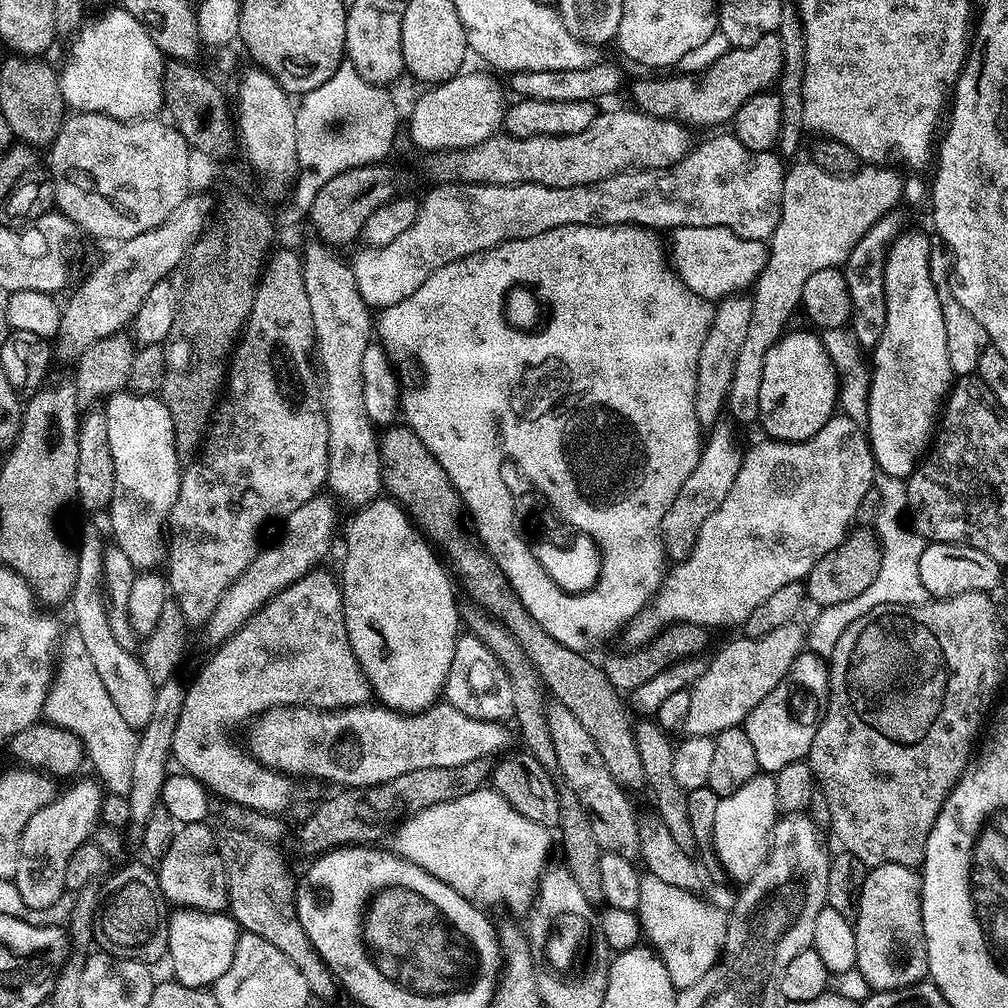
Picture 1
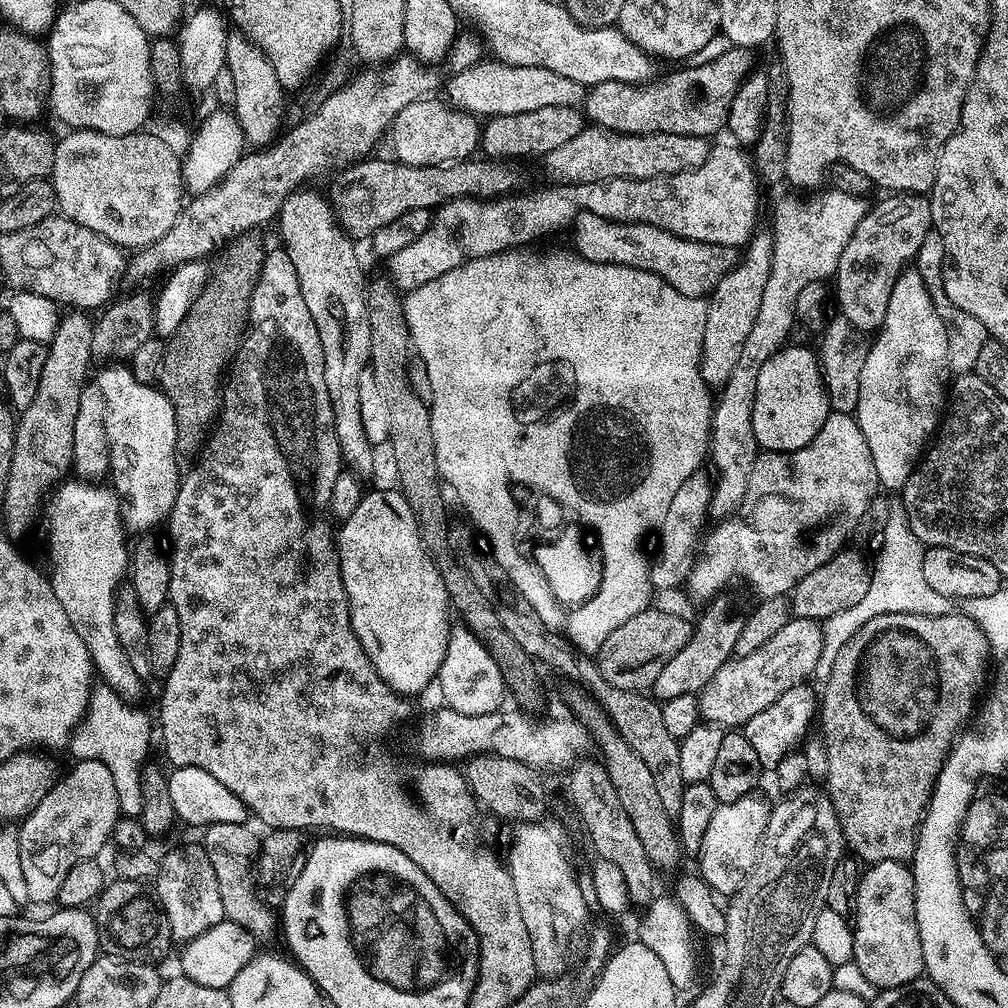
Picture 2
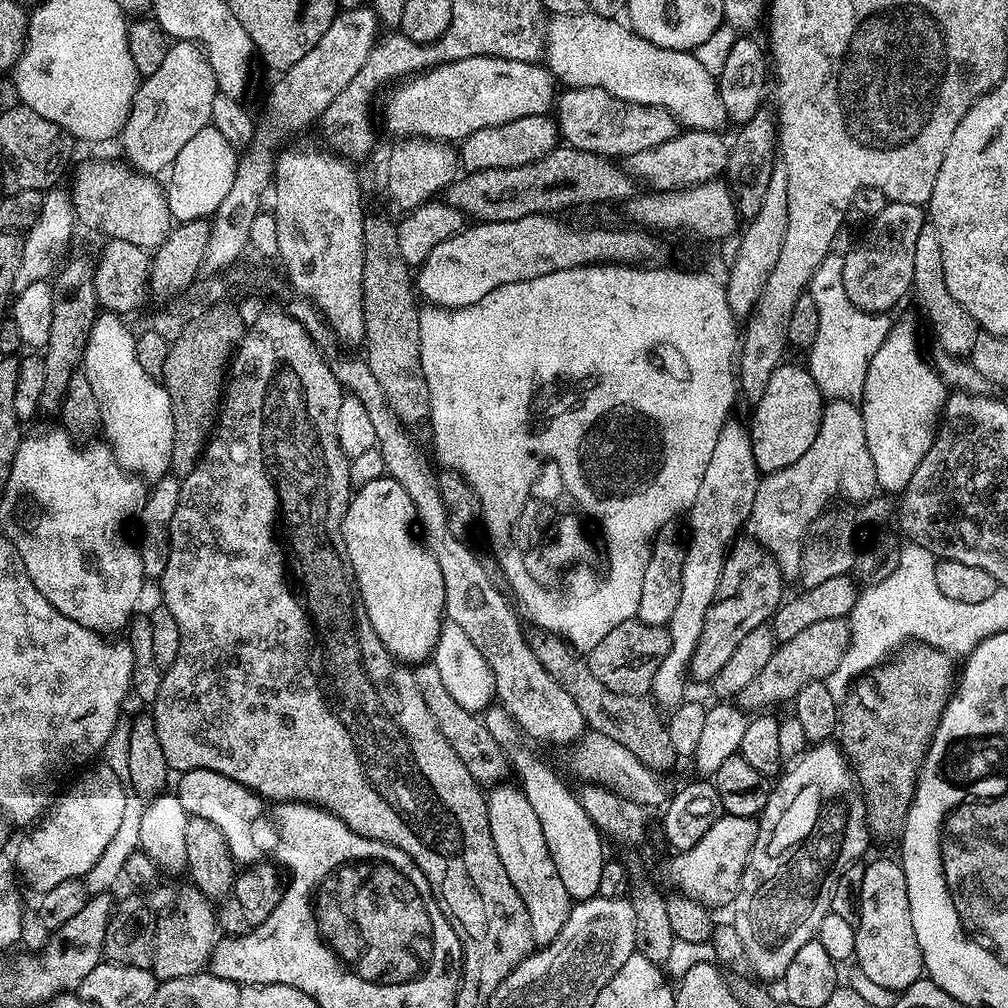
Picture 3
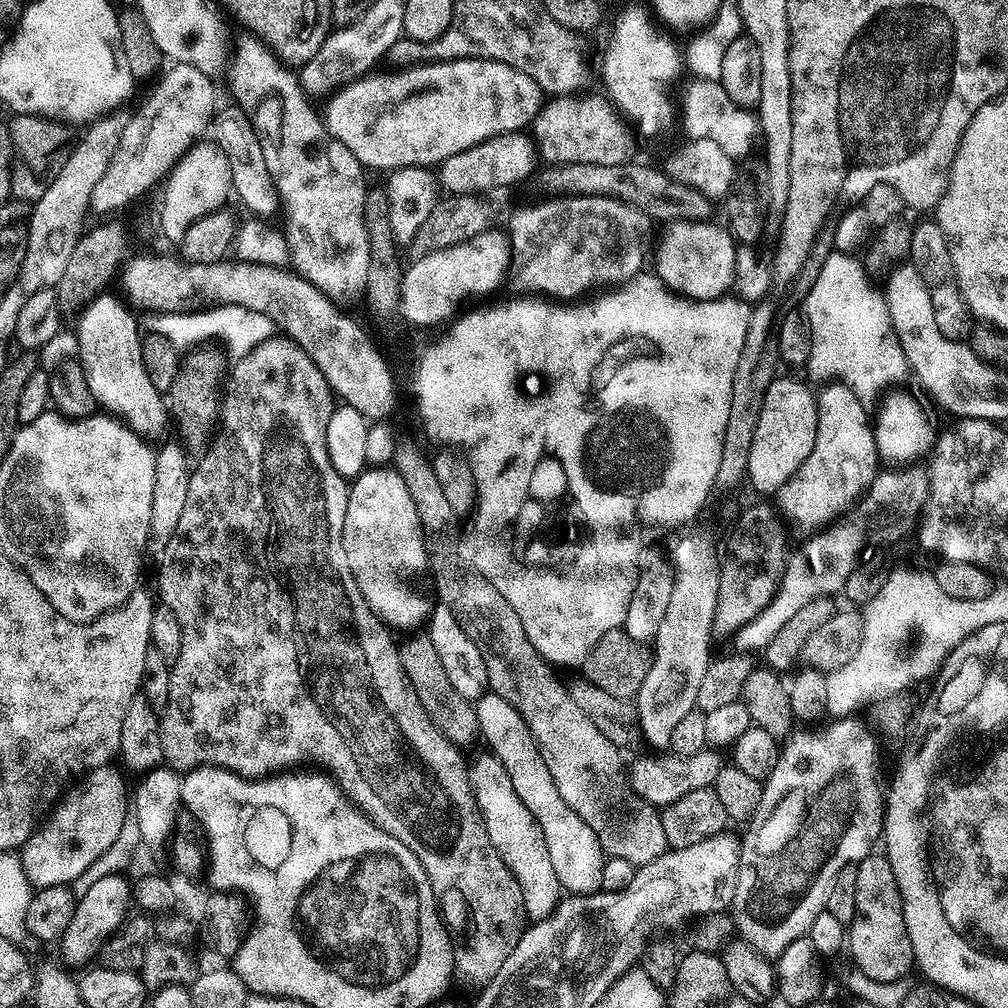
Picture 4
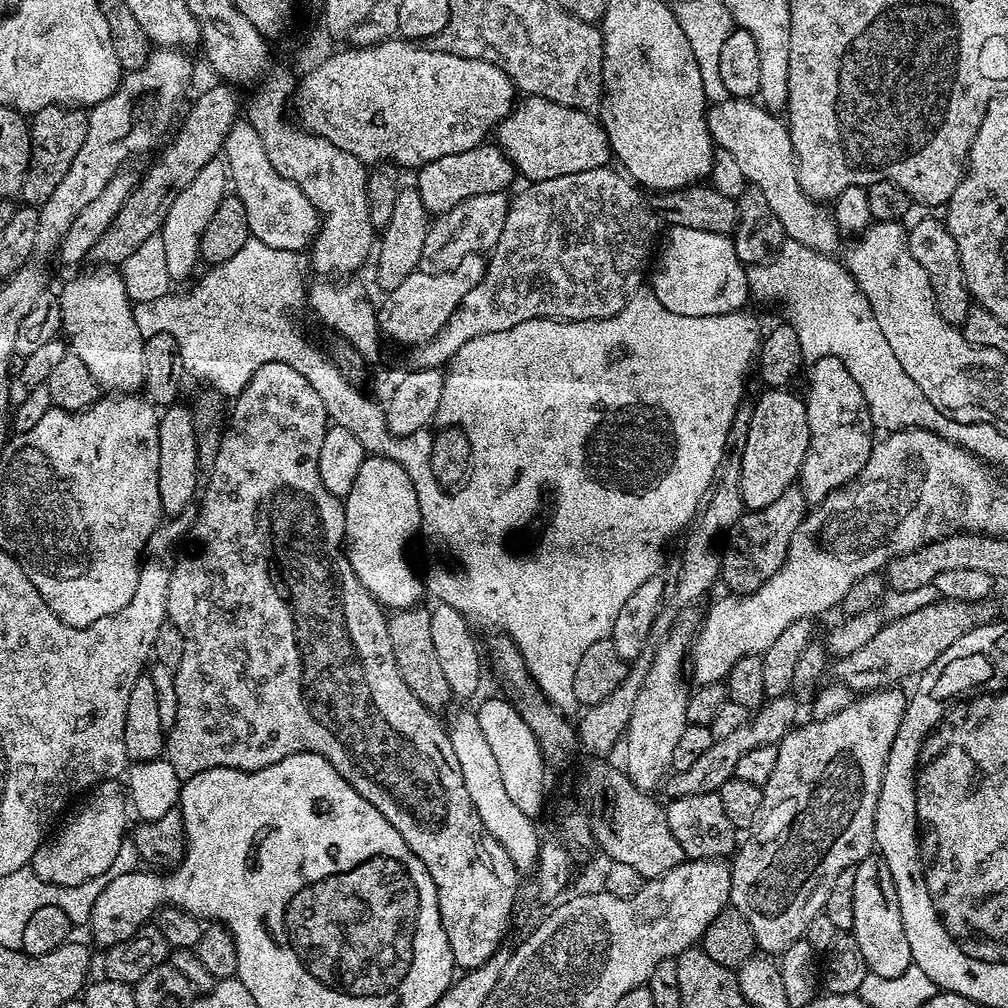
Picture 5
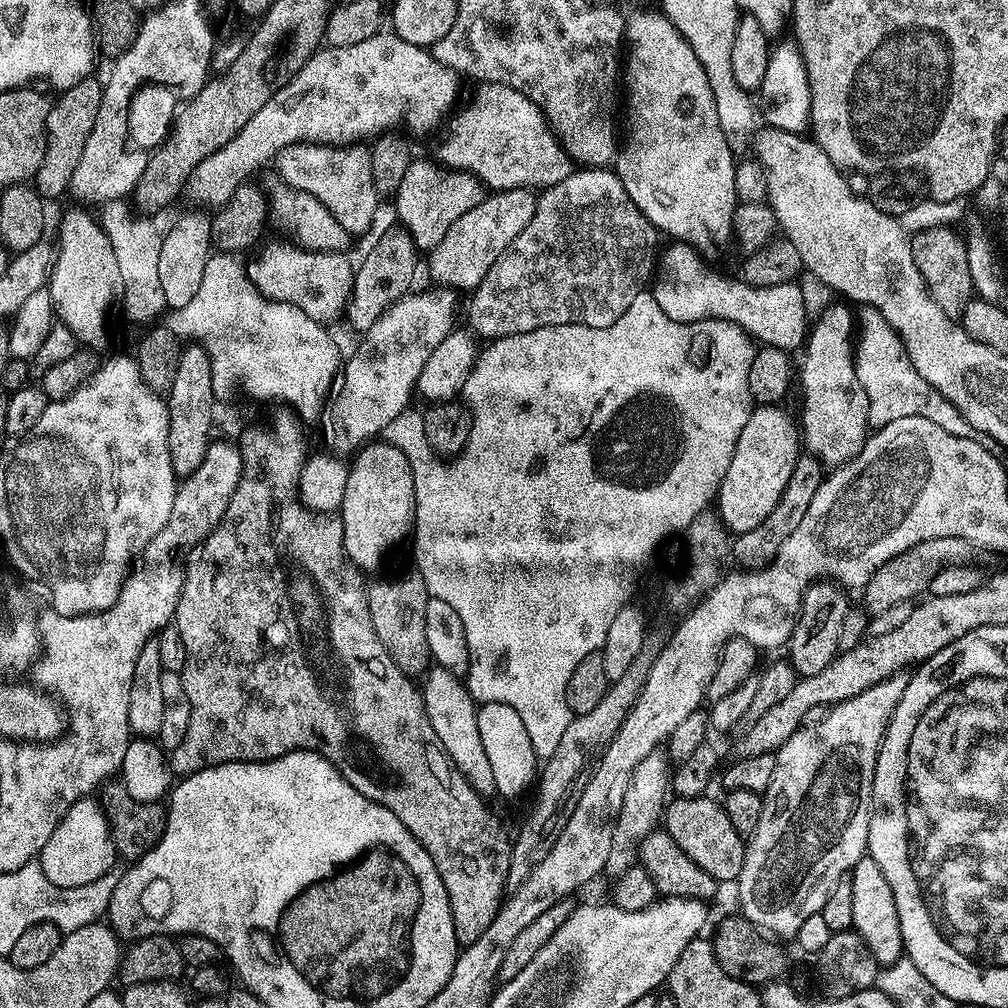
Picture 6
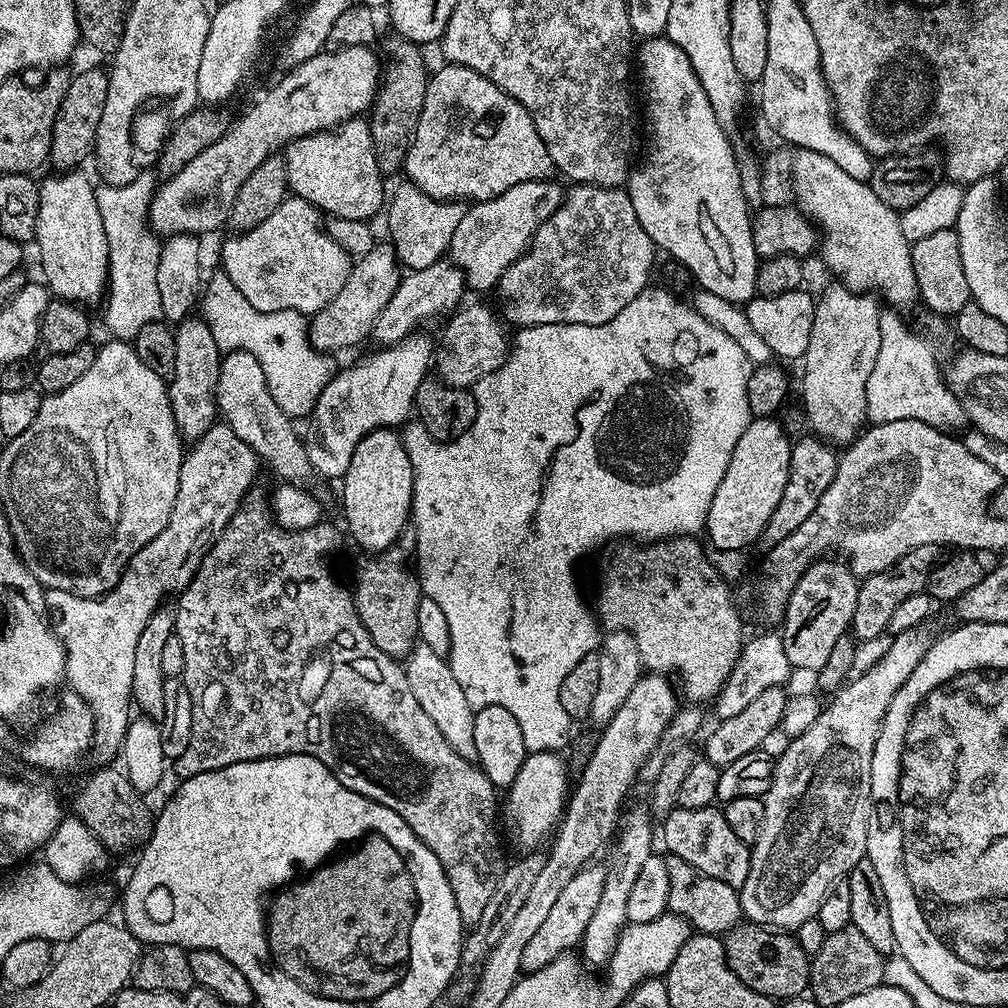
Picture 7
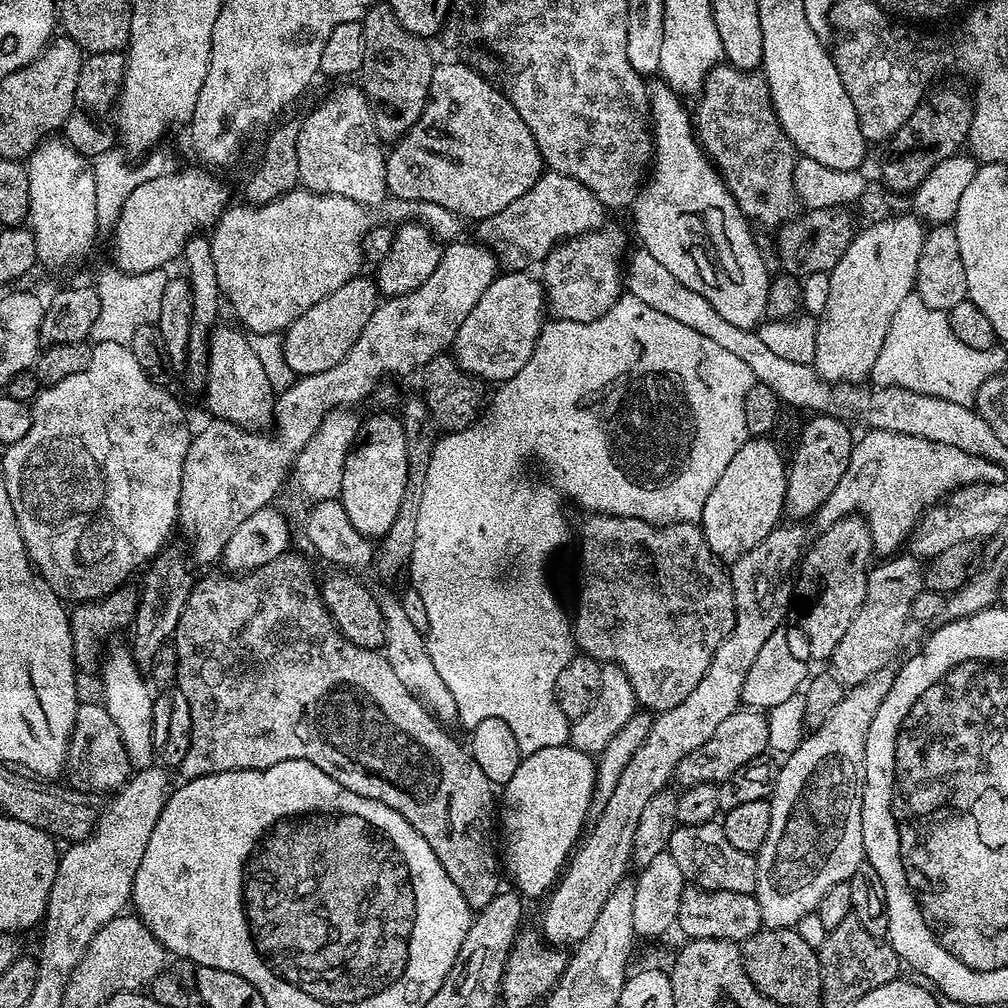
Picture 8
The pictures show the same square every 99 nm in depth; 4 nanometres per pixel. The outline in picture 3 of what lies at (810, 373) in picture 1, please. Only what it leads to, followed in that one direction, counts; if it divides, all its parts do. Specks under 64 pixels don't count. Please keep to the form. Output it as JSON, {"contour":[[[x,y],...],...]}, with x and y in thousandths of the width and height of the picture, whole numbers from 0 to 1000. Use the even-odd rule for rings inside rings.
{"contour":[[[776,359],[766,368],[760,387],[756,387],[756,395],[749,398],[750,410],[744,416],[748,458],[758,470],[776,466],[784,462],[784,458],[792,458],[792,454],[804,446],[804,438],[812,435],[817,410],[819,398],[803,366],[782,360]]]}

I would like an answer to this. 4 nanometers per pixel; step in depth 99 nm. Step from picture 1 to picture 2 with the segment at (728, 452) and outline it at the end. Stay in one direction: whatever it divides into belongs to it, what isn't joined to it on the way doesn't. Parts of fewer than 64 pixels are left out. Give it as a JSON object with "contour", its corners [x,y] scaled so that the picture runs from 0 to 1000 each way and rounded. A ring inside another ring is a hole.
{"contour":[[[701,467],[690,468],[671,487],[669,495],[661,505],[661,514],[657,514],[653,525],[655,549],[651,553],[649,551],[646,553],[643,565],[643,576],[652,588],[663,587],[666,583],[673,582],[674,579],[682,580],[687,562],[692,555],[692,541],[699,527],[698,519],[703,519],[704,516],[702,502],[706,493],[706,481],[707,477]],[[694,527],[696,527],[695,532]]]}

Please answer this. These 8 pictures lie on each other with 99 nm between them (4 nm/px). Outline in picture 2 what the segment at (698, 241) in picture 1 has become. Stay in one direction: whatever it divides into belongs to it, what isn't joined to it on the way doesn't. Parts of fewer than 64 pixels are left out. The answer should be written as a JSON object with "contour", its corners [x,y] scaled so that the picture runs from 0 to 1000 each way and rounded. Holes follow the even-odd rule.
{"contour":[[[578,210],[565,223],[570,253],[594,262],[612,262],[622,266],[641,268],[657,276],[673,292],[701,295],[728,261],[727,247],[715,242],[701,242],[691,238],[676,238],[669,232],[644,222],[622,222],[593,216],[593,212]]]}

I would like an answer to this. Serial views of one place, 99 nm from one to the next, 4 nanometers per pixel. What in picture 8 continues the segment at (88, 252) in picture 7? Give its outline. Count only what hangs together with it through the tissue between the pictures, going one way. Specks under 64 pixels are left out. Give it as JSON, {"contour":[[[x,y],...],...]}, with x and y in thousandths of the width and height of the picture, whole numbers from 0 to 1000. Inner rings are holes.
{"contour":[[[49,137],[39,143],[27,156],[26,166],[30,181],[30,204],[27,221],[34,232],[36,256],[48,266],[63,266],[79,258],[91,246],[97,227],[93,212],[93,173],[88,156],[77,153],[63,137]]]}

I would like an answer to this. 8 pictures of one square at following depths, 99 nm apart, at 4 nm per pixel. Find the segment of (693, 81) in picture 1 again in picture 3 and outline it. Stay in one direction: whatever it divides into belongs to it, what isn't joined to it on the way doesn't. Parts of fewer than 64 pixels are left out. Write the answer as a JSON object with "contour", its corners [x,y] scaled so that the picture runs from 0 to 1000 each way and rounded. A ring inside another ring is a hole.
{"contour":[[[563,87],[557,90],[550,111],[563,146],[604,157],[621,157],[625,153],[633,153],[633,149],[645,149],[645,145],[665,141],[665,137],[673,133],[672,117],[662,108],[623,103],[596,87]]]}

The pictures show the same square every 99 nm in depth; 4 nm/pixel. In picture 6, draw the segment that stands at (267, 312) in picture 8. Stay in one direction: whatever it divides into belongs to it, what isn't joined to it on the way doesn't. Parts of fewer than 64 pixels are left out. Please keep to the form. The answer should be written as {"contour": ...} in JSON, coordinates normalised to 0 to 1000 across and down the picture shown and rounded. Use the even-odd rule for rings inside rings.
{"contour":[[[289,241],[270,242],[248,262],[251,280],[265,295],[283,298],[322,323],[342,313],[349,292],[351,262],[340,250],[308,250]]]}

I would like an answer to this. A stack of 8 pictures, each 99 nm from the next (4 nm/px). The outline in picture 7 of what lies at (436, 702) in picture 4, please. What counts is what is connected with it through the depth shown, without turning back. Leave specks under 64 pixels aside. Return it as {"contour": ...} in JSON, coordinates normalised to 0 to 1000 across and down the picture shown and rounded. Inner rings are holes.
{"contour":[[[401,538],[388,540],[384,546],[370,551],[353,567],[351,594],[355,613],[367,629],[371,641],[390,653],[404,653],[415,637],[415,597],[419,584],[414,568],[401,557],[407,544]]]}

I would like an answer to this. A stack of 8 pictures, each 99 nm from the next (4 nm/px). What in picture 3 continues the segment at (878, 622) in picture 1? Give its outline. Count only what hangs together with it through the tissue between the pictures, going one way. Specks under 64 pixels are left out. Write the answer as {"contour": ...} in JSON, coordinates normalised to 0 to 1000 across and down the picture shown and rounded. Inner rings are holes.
{"contour":[[[916,637],[898,638],[893,645],[890,651],[882,650],[876,657],[865,660],[844,680],[843,686],[833,698],[831,719],[831,741],[851,779],[861,824],[868,832],[870,829],[873,833],[886,832],[885,834],[896,826],[897,816],[909,787],[909,775],[913,773],[917,749],[921,747],[933,709],[946,687],[945,652],[941,648]]]}

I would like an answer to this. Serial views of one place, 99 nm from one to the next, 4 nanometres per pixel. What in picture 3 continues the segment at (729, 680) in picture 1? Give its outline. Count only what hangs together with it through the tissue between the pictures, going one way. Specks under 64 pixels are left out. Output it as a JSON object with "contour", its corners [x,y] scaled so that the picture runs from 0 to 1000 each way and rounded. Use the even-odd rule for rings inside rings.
{"contour":[[[819,614],[816,617],[808,617],[794,625],[786,633],[771,640],[764,651],[764,656],[752,671],[737,682],[730,689],[731,699],[740,706],[750,706],[764,698],[772,698],[780,694],[785,695],[798,680],[804,676],[818,676],[834,656],[834,651],[841,642],[843,623],[838,614]]]}

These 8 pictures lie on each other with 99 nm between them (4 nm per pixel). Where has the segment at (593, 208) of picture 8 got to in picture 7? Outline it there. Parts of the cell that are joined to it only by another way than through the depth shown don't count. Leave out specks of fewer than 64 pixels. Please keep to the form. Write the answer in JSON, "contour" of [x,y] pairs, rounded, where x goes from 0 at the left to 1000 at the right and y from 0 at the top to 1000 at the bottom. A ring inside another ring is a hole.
{"contour":[[[527,179],[514,182],[491,198],[469,201],[459,212],[458,220],[450,228],[444,256],[460,270],[461,281],[468,287],[487,288],[499,270],[523,248],[528,234],[536,223],[555,206],[560,193],[550,179]],[[468,205],[468,206],[467,206]],[[460,234],[488,234],[488,236],[460,236]]]}

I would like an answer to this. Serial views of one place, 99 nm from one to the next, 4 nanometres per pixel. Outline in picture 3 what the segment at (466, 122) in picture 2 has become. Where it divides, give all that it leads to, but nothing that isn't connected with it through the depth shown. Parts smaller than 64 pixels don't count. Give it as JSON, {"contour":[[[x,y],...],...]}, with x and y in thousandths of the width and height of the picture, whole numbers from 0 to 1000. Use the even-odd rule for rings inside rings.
{"contour":[[[424,135],[397,137],[392,140],[389,152],[385,155],[385,190],[389,198],[400,208],[417,205],[428,199],[429,194],[444,186],[453,178],[454,151],[447,142],[438,138],[426,138]]]}

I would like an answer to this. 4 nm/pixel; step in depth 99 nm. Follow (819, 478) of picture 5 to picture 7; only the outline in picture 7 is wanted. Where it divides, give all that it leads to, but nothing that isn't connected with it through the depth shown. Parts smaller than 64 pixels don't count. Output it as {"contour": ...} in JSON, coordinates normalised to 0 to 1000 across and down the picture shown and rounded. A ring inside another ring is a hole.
{"contour":[[[832,280],[825,281],[814,294],[813,292],[809,299],[810,307],[804,326],[804,339],[796,354],[796,361],[798,361],[796,404],[801,424],[806,424],[803,426],[809,432],[815,437],[820,437],[826,442],[840,442],[853,432],[861,417],[859,379],[863,367],[867,367],[867,359],[871,355],[875,306],[868,293],[860,290],[847,290]]]}

